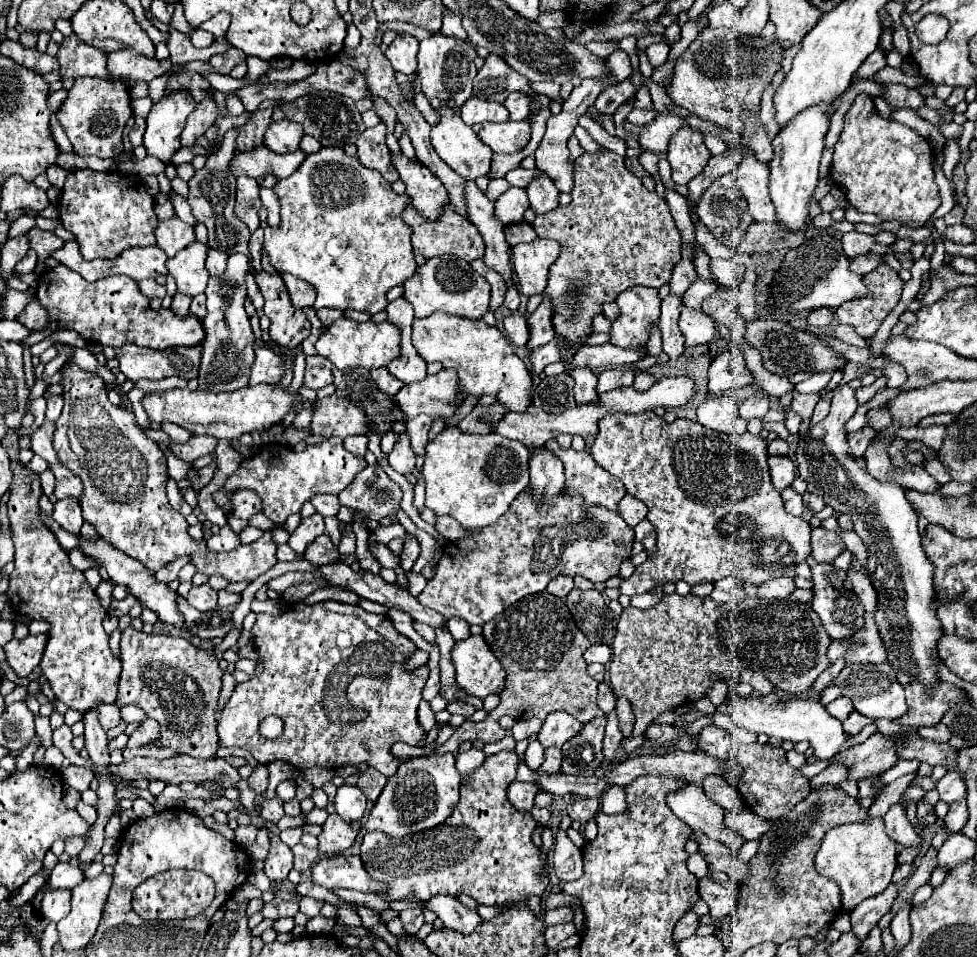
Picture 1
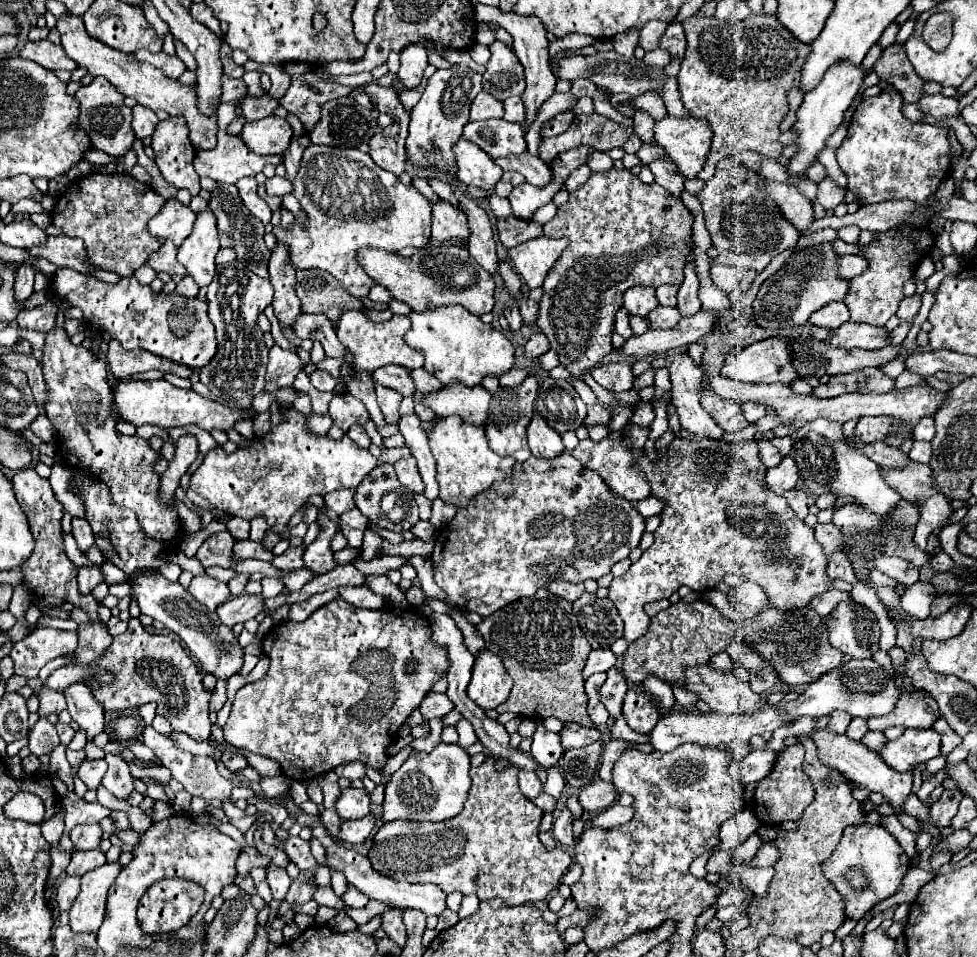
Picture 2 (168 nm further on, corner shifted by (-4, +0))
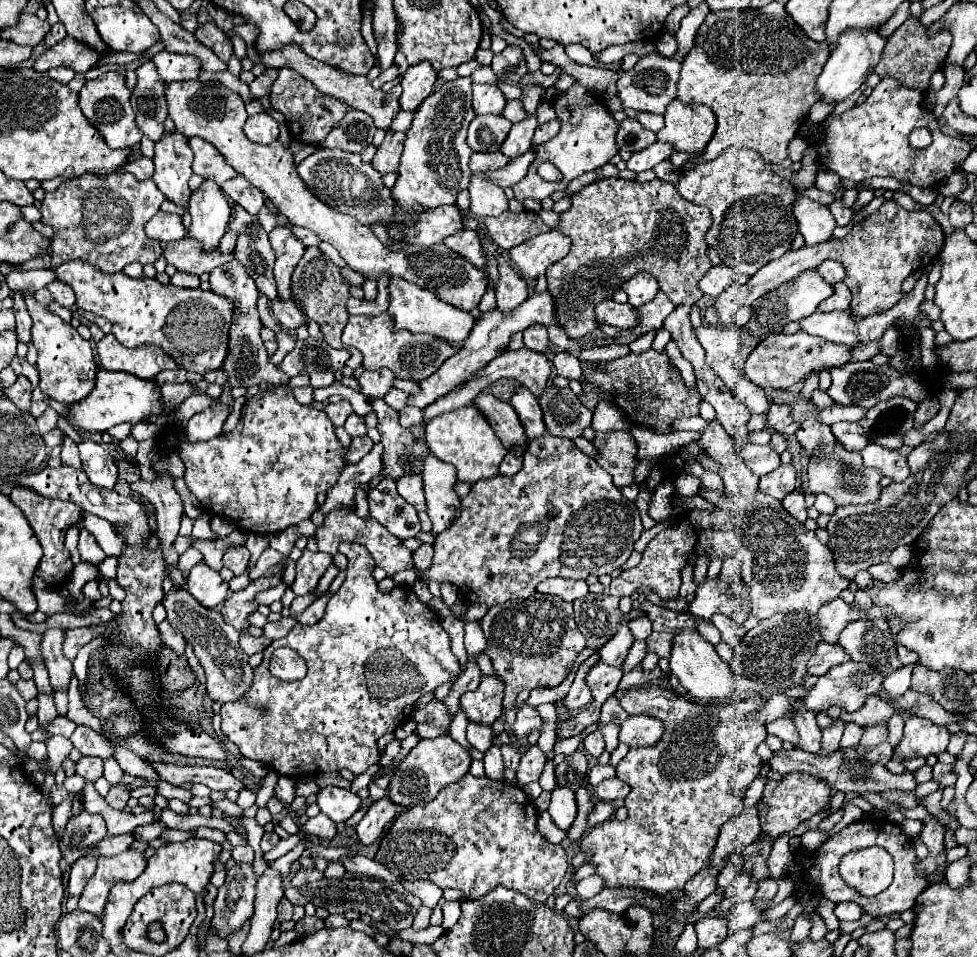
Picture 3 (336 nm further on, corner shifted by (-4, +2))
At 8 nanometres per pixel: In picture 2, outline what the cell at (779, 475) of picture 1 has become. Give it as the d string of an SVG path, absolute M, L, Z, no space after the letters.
M785 456L781 460L779 466L767 470L767 476L765 476L765 482L767 482L767 488L771 488L775 494L783 494L791 488L797 486L797 480L799 480L799 474L797 474L797 464L793 462L791 456Z

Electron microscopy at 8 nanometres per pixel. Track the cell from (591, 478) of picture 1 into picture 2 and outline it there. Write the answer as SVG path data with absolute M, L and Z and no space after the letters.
M631 424L626 426L623 440L613 442L613 440L605 438L601 442L593 442L591 438L587 438L587 440L581 440L579 446L575 450L571 450L571 454L575 454L575 458L579 458L583 462L583 466L597 470L601 474L601 478L607 482L607 486L611 490L615 490L615 494L627 498L629 502L639 502L639 500L643 500L651 494L649 492L651 486L649 486L647 478L639 470L635 470L637 458L639 458L639 453L644 448L647 438L649 438L649 430L645 426Z

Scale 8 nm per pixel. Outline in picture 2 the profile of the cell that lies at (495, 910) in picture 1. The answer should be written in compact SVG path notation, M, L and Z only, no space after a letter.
M467 894L467 896L463 896L463 900L461 900L461 908L459 908L459 918L463 920L463 918L467 918L467 916L471 916L475 910L479 908L479 898L475 896L475 894Z

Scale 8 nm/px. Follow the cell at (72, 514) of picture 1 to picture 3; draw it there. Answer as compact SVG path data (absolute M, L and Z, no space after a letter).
M81 528L81 534L79 534L79 552L83 562L91 562L95 566L105 558L105 552L99 548L95 536L85 528Z

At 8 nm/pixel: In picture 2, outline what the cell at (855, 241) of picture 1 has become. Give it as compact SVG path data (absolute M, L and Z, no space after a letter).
M843 226L837 230L837 236L847 244L855 244L859 240L859 232L859 226Z

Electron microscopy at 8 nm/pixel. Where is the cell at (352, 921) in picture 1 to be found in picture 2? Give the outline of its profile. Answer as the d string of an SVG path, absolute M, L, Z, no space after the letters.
M320 906L317 914L314 916L314 922L316 925L324 925L328 923L336 914L338 910L335 908L329 908Z

